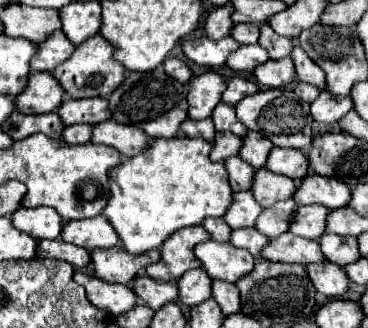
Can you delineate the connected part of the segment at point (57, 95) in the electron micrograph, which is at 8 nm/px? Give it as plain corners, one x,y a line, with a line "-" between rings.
31,72
29,84
17,96
17,110
25,114
45,114
61,106
65,90
51,72

